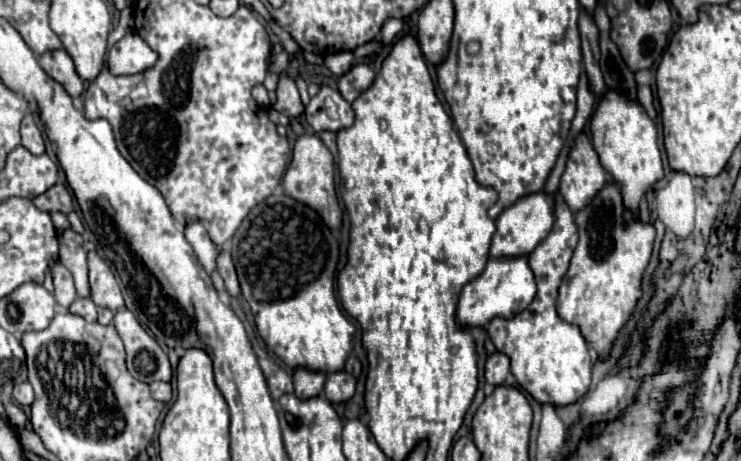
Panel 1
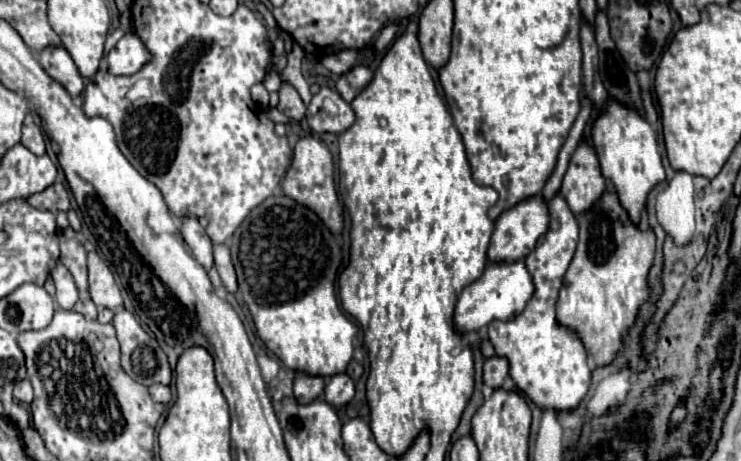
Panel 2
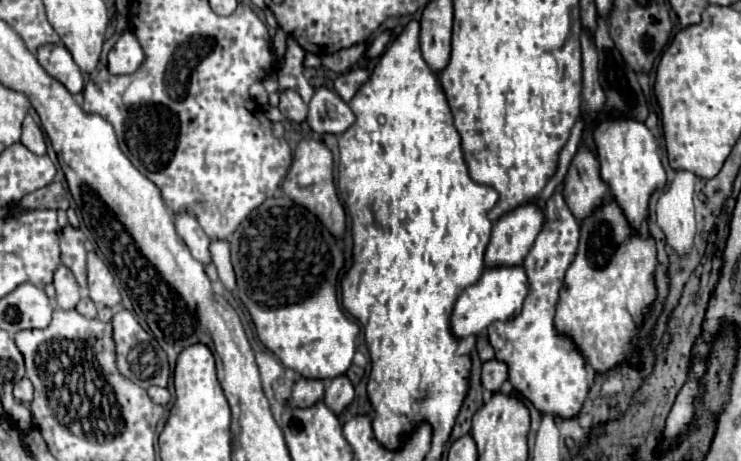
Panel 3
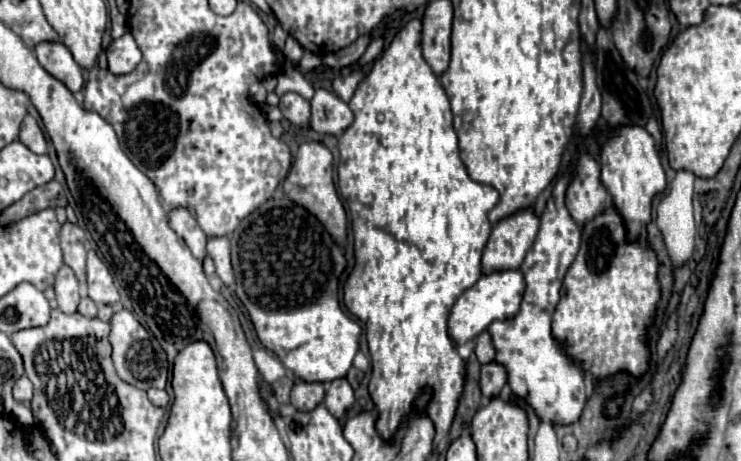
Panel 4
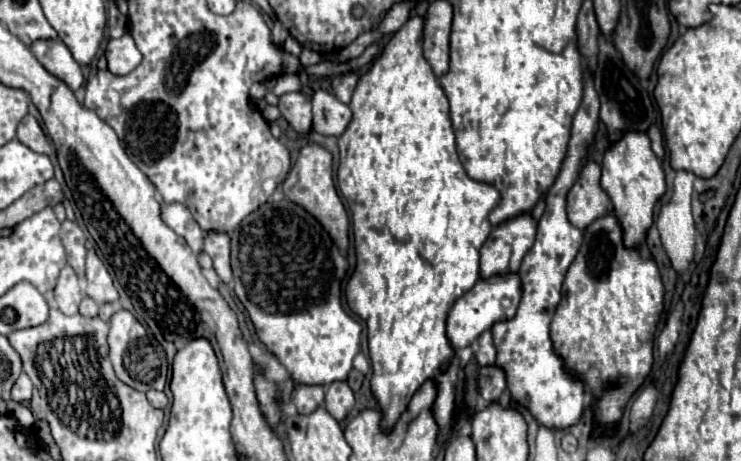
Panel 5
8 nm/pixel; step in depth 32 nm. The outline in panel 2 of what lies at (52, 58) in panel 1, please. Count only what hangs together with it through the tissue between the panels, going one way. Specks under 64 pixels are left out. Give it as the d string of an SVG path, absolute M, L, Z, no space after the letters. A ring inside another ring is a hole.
M46 46L40 54L38 54L38 62L40 66L54 78L58 80L72 96L82 94L84 90L84 80L72 60L72 56L68 54L68 50L64 46Z

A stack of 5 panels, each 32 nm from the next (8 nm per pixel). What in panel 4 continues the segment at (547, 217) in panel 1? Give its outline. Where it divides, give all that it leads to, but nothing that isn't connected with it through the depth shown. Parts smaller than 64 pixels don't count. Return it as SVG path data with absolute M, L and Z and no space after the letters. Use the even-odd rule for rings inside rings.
M532 208L500 220L484 246L482 270L518 270L538 234L538 216Z

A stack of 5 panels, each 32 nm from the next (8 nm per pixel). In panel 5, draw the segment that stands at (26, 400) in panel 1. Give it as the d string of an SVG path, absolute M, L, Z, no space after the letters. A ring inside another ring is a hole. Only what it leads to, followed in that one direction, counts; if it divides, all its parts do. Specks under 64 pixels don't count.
M22 372L20 374L20 378L14 382L14 386L12 386L12 390L10 390L10 398L14 400L14 402L28 402L30 398L32 398L32 382L30 382L30 378Z

